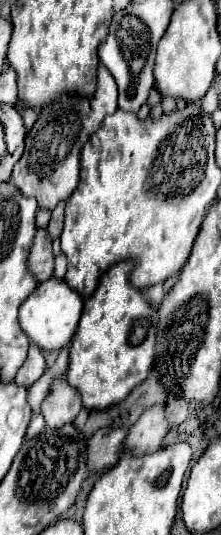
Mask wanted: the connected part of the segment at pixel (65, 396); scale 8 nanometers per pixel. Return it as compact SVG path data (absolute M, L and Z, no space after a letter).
M61 377L53 383L49 397L43 401L41 413L47 427L63 427L75 421L81 407L83 405L79 401L79 393L75 393L75 389L71 389L71 385L65 381L65 377Z

